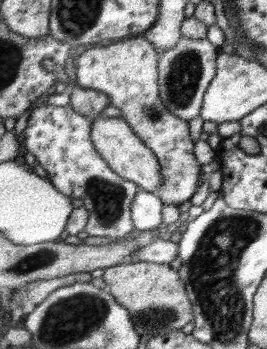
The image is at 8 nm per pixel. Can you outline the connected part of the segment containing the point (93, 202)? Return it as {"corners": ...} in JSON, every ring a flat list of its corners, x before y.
{"corners":[[37,105,28,117,21,143,48,173,48,181,70,198,81,199,89,211,84,232,92,237,123,238,134,231,132,200,139,185,120,177,96,151,91,140,93,118,73,111,72,106]]}

